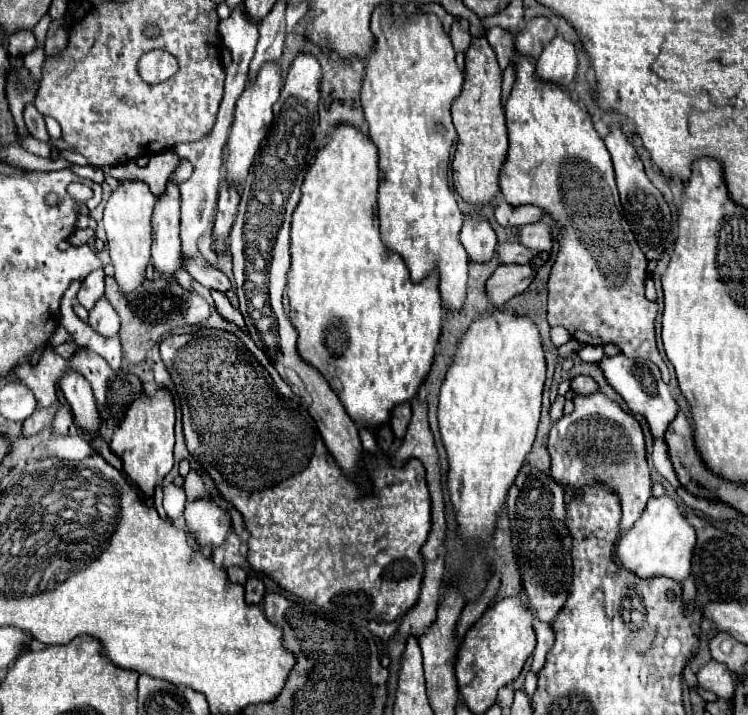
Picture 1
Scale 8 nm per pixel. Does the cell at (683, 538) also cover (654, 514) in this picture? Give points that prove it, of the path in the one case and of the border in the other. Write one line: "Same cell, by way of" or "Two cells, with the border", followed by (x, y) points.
Same cell, by way of (670, 528)

